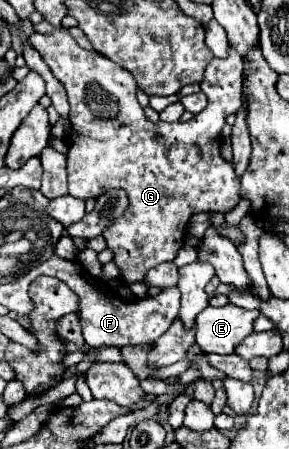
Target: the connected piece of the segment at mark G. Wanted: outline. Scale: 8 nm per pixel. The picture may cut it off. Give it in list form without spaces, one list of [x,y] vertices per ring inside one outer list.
[[[53,28],[49,34],[33,32],[29,44],[41,54],[53,76],[63,84],[69,96],[69,150],[67,150],[67,188],[69,194],[81,200],[99,198],[107,190],[121,188],[127,192],[129,206],[123,216],[115,218],[105,230],[103,238],[107,248],[113,252],[113,262],[121,270],[119,280],[123,284],[145,282],[145,274],[161,262],[171,262],[185,242],[185,228],[195,212],[229,212],[239,202],[241,182],[231,170],[231,162],[225,162],[219,154],[221,150],[221,130],[225,118],[237,112],[241,102],[241,82],[243,82],[243,58],[229,46],[227,58],[213,58],[207,66],[201,91],[207,96],[207,108],[193,116],[189,122],[149,122],[141,104],[137,102],[137,82],[133,76],[103,58],[95,50],[83,50],[67,28]]]

